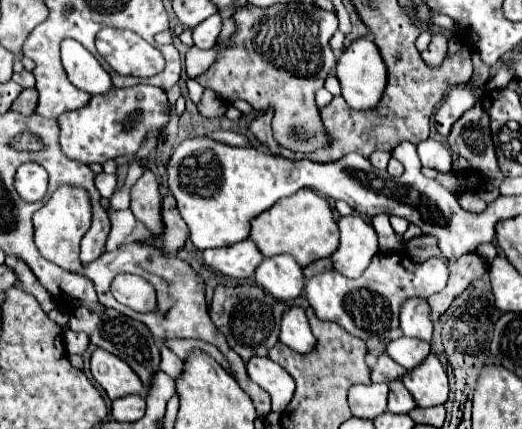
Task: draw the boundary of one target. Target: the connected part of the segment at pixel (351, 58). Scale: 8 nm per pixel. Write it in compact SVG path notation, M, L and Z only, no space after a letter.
M368 38L354 40L340 54L338 64L336 64L336 76L340 80L344 100L348 100L348 104L354 110L370 110L370 108L378 106L378 102L382 98L382 92L386 88L386 66L384 66L384 62L380 58L380 52L378 52L378 48L372 40L368 40Z

